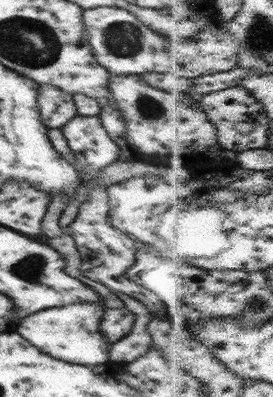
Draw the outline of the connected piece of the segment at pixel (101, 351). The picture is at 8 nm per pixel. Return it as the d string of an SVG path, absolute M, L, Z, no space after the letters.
M79 302L79 304L60 308L47 308L22 318L16 324L18 326L16 332L56 360L87 367L110 364L108 350L110 350L111 343L104 339L99 329L99 322L105 310L104 305L89 302Z

